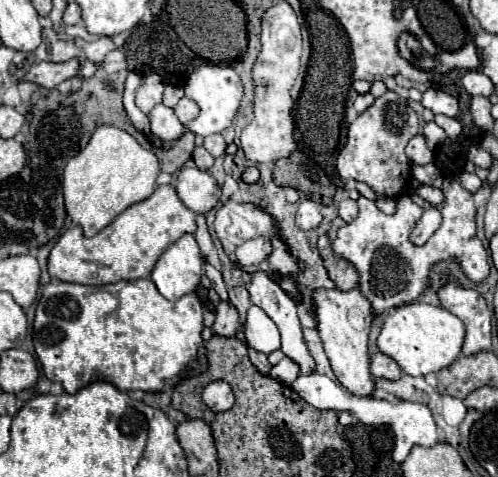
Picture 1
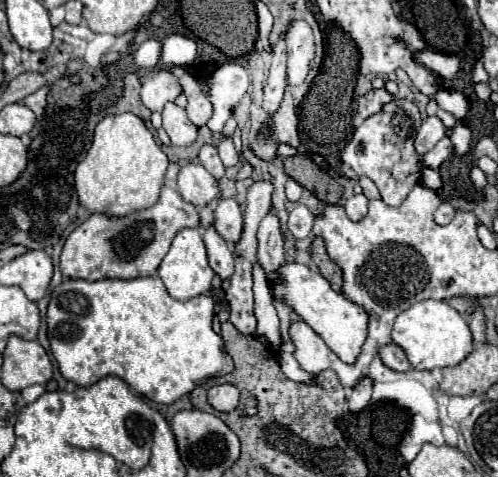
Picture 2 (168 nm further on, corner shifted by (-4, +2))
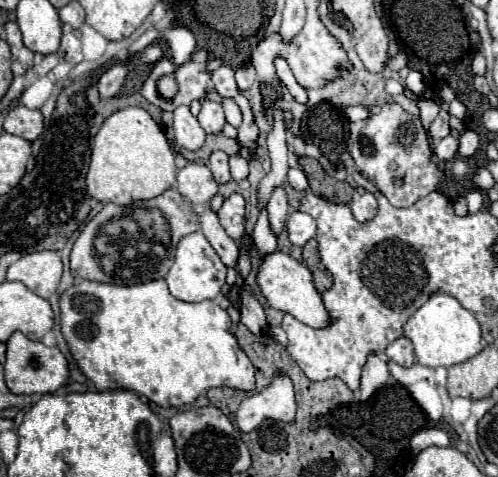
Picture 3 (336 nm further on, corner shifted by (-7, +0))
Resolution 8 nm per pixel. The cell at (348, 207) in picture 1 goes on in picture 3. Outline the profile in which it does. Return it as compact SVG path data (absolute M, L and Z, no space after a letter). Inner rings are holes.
M364 193L360 197L356 197L352 203L350 203L350 209L354 213L354 217L358 221L370 221L376 217L376 211L378 211L378 201L376 201L376 195L372 193Z

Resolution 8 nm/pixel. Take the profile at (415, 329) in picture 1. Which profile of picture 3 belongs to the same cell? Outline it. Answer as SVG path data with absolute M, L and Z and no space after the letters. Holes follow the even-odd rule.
M434 293L404 325L404 337L414 343L416 359L426 367L452 367L468 361L482 351L480 325L476 315L464 309L456 297L448 293Z

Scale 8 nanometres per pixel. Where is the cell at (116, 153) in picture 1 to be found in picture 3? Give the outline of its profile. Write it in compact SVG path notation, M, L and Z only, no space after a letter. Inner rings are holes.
M126 107L110 115L94 137L90 169L86 175L88 195L102 203L128 205L132 201L154 199L174 185L174 153L164 135L164 127L156 123L146 109Z

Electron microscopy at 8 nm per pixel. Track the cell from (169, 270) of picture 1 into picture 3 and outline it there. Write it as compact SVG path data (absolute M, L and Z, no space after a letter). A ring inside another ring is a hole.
M196 231L192 235L186 235L178 247L176 247L176 259L166 275L166 283L170 287L170 293L180 301L206 301L214 299L222 285L226 283L226 265L220 261L208 239Z

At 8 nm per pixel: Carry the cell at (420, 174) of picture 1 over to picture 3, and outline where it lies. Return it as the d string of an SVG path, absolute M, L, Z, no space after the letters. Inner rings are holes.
M452 135L440 139L434 147L434 153L436 153L438 161L452 161L456 157L456 151L458 151L458 139L452 137Z

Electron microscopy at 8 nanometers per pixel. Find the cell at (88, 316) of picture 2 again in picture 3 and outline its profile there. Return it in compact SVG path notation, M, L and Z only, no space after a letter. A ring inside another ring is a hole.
M80 279L76 281L76 285L72 285L70 289L66 289L60 297L60 323L62 323L62 333L64 339L68 341L68 347L78 363L78 367L84 371L84 375L96 383L96 387L100 391L106 389L130 389L136 391L138 395L144 395L148 401L160 405L160 407L182 407L182 405L190 405L192 401L196 401L196 397L212 387L232 387L232 389L240 389L240 391L252 391L254 389L254 365L250 363L250 359L246 357L246 353L242 353L236 337L230 333L230 315L218 307L214 301L200 301L200 303L186 303L186 301L178 301L176 297L172 297L172 293L168 291L168 285L164 279L156 279L156 281L148 281L148 283L140 283L140 285L106 285L106 283L96 283L96 281L86 281Z

